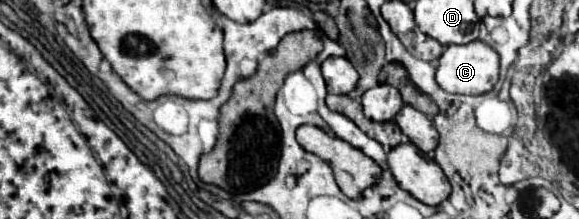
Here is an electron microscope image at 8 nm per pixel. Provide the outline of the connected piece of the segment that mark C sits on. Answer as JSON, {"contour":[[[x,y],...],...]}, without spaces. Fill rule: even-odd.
{"contour":[[[471,41],[469,45],[449,45],[439,57],[437,67],[437,83],[447,93],[461,95],[483,95],[493,89],[499,79],[499,57],[497,53],[483,41]]]}

